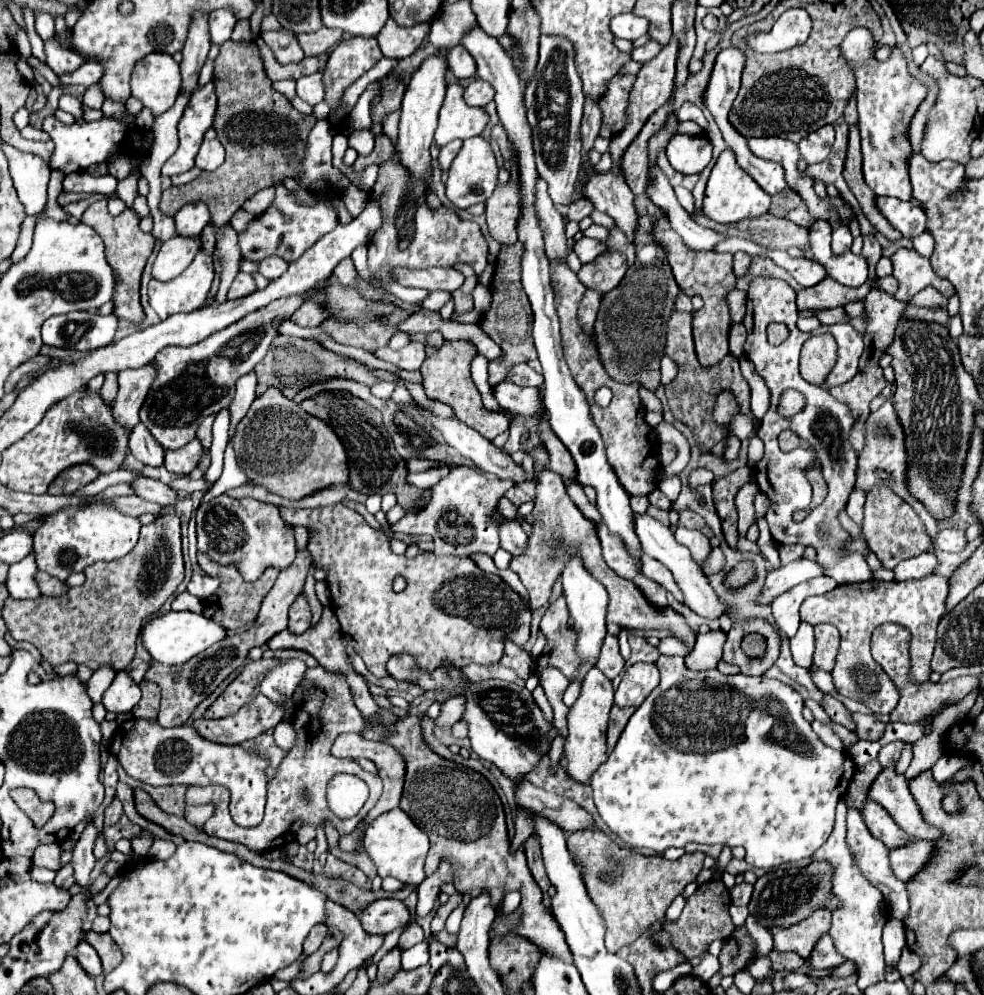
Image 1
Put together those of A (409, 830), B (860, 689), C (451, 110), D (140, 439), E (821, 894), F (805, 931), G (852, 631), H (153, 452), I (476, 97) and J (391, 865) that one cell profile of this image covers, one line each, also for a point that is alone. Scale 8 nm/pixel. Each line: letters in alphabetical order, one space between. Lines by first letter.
A J
B G
C
D H
E
F
I

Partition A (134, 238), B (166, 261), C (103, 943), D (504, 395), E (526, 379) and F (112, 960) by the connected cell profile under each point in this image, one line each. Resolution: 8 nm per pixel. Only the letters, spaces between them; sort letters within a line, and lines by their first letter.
A
B
C F
D
E

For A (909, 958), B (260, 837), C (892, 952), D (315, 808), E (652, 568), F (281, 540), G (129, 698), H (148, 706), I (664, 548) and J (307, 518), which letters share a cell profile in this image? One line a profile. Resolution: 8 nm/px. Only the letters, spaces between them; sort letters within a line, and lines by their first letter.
A
B D
C
E
F
G
H
I
J

